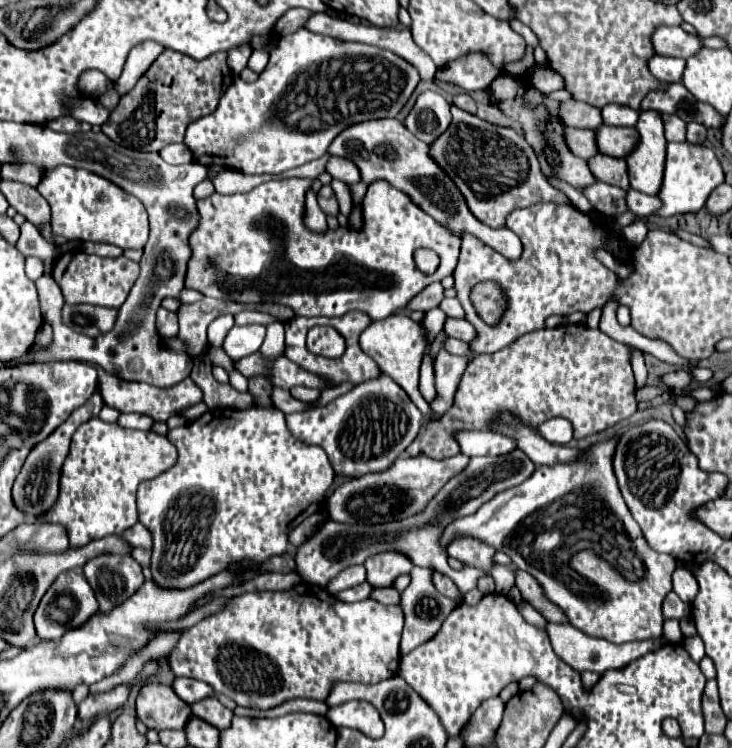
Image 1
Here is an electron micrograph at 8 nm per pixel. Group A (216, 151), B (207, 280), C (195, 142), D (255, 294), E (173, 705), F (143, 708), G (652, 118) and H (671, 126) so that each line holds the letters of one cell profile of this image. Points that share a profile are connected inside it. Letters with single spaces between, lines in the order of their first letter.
A C
B D
E F
G
H

